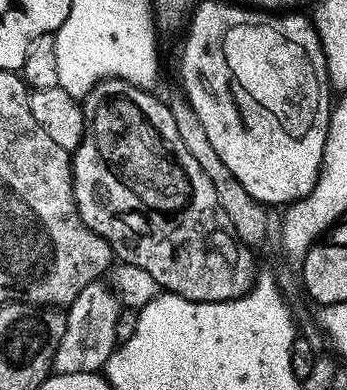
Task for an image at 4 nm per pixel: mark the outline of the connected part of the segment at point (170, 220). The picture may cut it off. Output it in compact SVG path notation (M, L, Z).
M102 79L89 90L83 100L85 109L85 133L83 141L72 152L73 160L73 196L77 202L77 212L91 230L107 245L111 245L114 256L121 263L130 263L146 273L155 277L158 288L164 289L168 294L178 295L196 303L226 303L232 299L243 297L252 289L259 274L257 263L253 260L250 244L244 243L235 233L235 225L231 225L231 217L223 213L223 205L219 205L219 193L215 193L215 185L211 185L211 177L203 173L199 161L191 157L187 145L183 145L183 137L179 137L179 129L175 126L175 117L171 117L171 109L163 98L156 99L152 90L136 87L122 79Z

